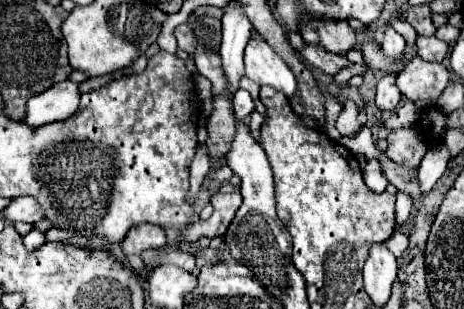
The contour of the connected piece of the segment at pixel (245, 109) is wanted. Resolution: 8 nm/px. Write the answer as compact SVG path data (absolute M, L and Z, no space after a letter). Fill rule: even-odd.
M236 89L232 105L234 105L234 113L238 113L238 117L242 119L254 111L254 101L246 89Z

